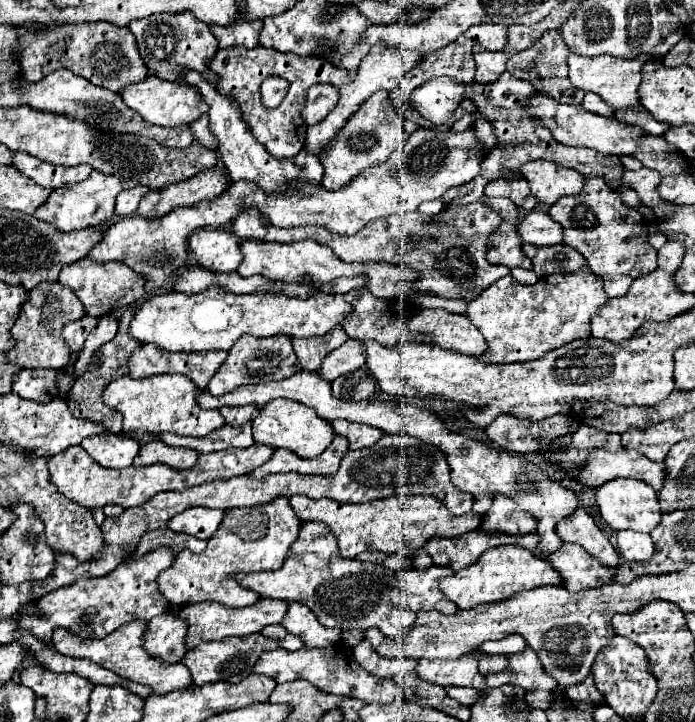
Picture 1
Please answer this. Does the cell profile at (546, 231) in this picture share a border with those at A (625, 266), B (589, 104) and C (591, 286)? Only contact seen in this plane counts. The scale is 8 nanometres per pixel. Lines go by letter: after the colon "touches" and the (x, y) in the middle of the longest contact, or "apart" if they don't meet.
A: touches (558, 225)
B: apart
C: apart

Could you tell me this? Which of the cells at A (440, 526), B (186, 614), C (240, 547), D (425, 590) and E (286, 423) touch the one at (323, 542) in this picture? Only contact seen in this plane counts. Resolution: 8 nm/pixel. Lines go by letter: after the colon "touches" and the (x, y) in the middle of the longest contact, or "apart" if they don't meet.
A: touches (334, 537)
B: touches (274, 598)
C: touches (266, 570)
D: touches (398, 584)
E: apart

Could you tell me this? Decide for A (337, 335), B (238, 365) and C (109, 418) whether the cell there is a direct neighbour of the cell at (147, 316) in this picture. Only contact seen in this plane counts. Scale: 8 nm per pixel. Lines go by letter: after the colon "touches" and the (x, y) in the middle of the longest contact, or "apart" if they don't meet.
A: touches (315, 336)
B: touches (258, 336)
C: touches (127, 327)

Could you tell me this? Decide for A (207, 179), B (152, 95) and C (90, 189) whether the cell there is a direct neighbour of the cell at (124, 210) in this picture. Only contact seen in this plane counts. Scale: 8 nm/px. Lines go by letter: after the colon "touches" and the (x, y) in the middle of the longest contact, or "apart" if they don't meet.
A: touches (140, 200)
B: apart
C: touches (120, 193)

